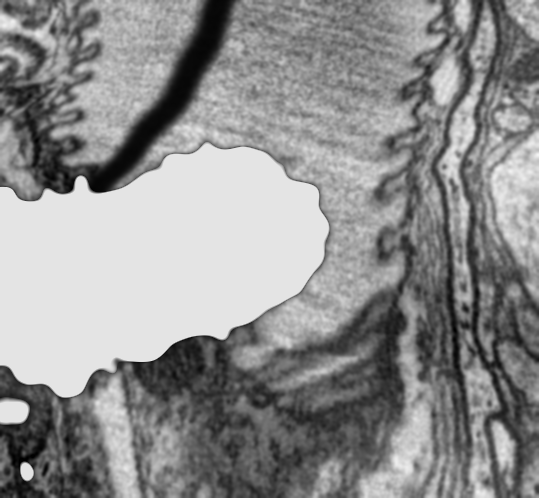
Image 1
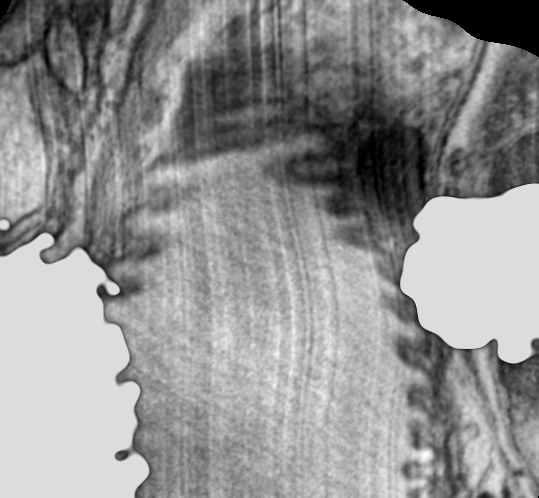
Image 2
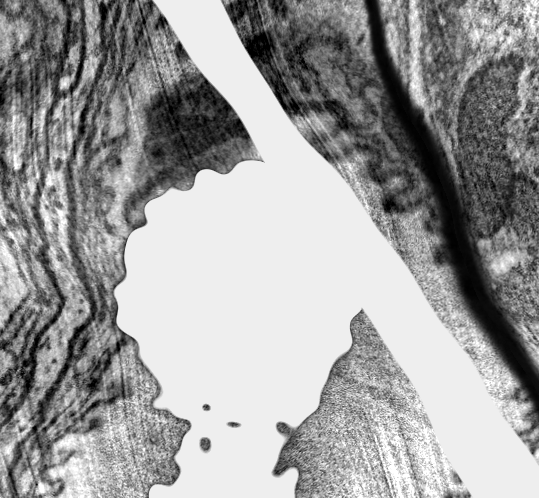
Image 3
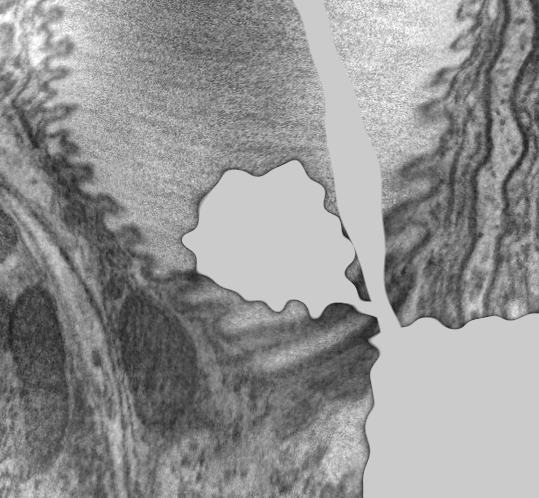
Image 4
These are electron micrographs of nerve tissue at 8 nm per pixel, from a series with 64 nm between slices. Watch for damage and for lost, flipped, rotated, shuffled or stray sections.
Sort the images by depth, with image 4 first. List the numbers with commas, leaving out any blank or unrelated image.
4, 3, 2, 1

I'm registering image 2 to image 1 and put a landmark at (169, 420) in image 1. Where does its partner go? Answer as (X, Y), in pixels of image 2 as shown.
(417, 113)

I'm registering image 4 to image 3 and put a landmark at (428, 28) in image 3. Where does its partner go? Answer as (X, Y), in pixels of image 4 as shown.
(107, 497)

